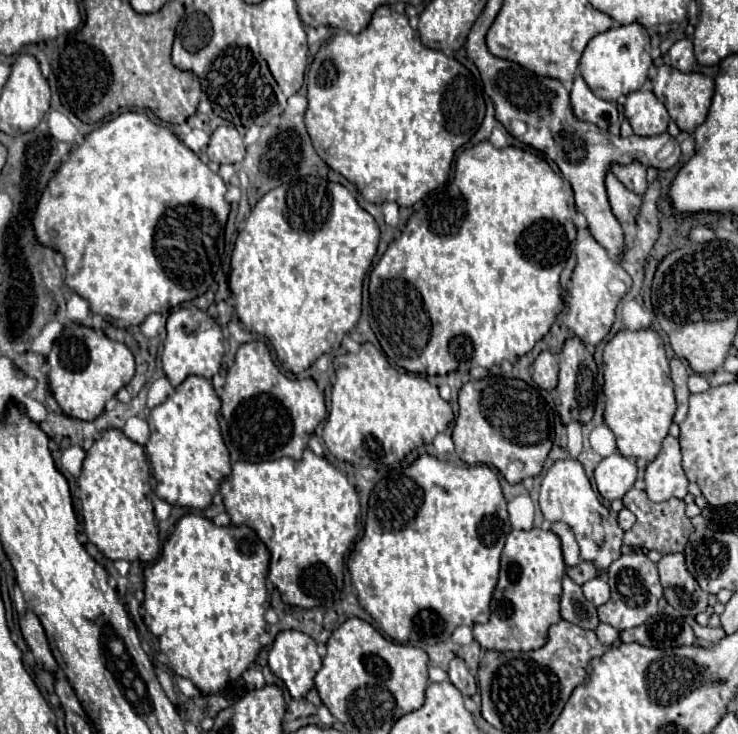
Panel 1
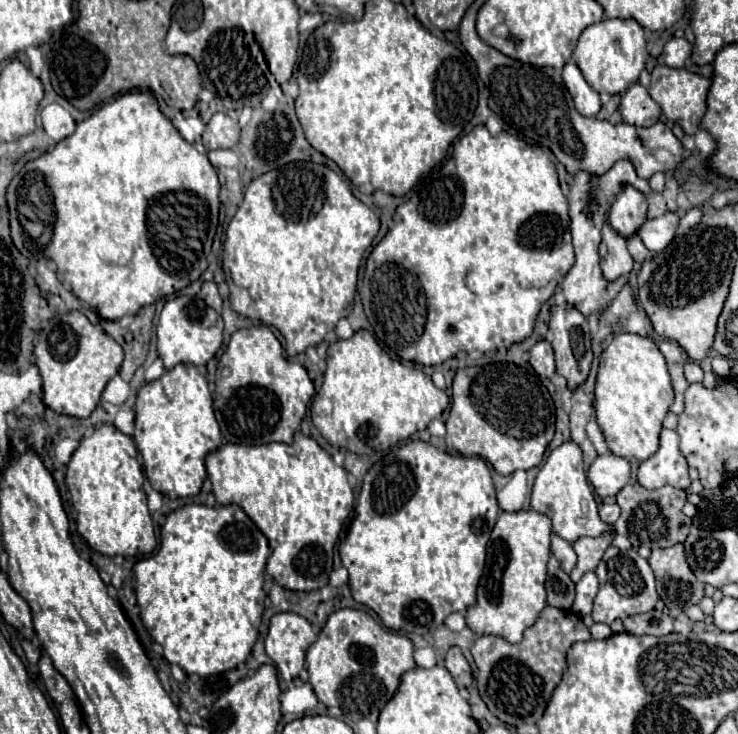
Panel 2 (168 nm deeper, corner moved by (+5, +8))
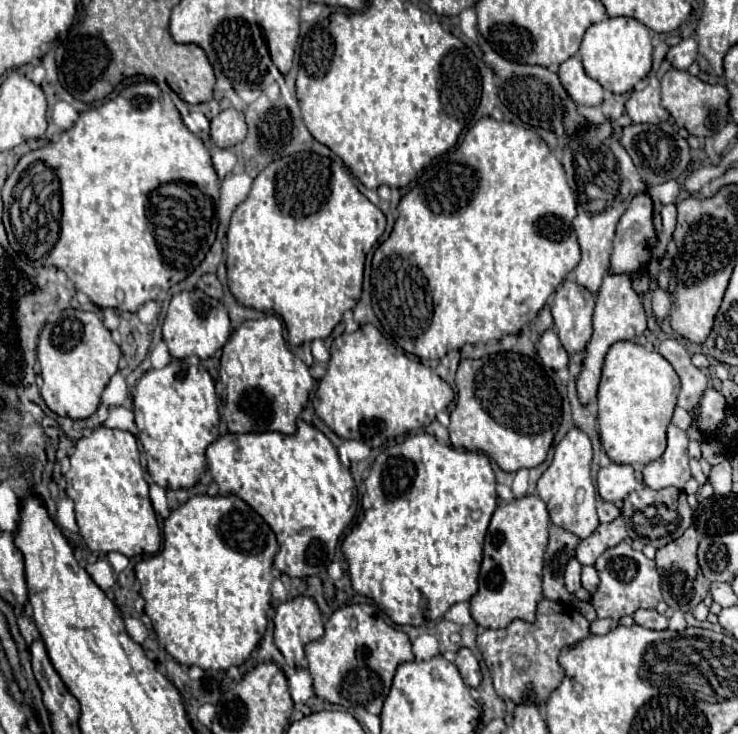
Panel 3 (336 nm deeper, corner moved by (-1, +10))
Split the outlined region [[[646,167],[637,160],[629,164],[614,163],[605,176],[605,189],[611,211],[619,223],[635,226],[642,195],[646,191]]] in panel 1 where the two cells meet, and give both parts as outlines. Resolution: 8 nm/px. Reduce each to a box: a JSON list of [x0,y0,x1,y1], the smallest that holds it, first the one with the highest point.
[[611,160,648,195],[605,168,642,227]]

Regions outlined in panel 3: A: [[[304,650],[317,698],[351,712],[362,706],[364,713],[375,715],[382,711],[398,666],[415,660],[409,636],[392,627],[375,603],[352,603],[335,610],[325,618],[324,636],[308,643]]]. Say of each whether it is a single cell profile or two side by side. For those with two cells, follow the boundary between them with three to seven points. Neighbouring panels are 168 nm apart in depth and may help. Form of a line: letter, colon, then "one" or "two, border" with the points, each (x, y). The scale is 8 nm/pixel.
A: one

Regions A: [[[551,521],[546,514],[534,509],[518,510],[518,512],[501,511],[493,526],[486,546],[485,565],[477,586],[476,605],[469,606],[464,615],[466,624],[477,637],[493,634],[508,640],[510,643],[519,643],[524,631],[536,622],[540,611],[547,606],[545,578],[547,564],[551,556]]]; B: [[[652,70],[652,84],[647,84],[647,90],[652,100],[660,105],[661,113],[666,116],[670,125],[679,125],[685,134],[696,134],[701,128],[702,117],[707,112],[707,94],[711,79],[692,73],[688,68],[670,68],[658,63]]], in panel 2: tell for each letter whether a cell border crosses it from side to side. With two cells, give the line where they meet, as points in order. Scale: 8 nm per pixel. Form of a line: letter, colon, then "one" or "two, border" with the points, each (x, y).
A: one
B: one

